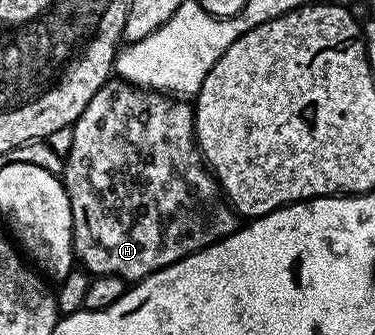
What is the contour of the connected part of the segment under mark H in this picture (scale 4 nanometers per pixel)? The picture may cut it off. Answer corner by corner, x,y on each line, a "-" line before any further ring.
111,78
101,86
101,90
97,90
97,94
93,94
89,106
85,106
83,113
75,119
72,132
73,144
62,161
61,179
69,194
69,206
73,214
75,258
88,273
97,276
119,276
128,282
138,282
144,280
146,276
152,276
157,270
167,268
170,264
176,264
179,260
191,256
194,252
200,252
210,244
216,244
218,240
223,240
235,231
237,213
221,195
219,184
211,175
199,152
199,145
195,143
195,113
190,103
172,98
162,92
137,88
126,80

